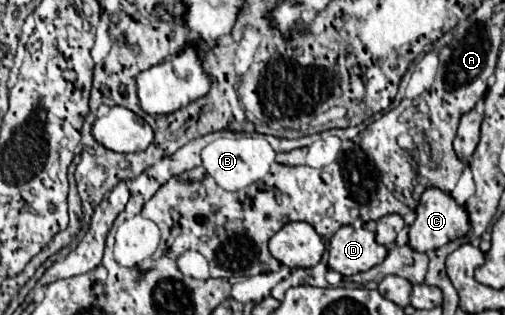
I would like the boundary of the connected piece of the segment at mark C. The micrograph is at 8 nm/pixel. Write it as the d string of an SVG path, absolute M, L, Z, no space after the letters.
M428 188L422 198L420 204L416 208L416 220L410 226L408 238L410 238L410 248L416 252L428 252L428 250L436 250L444 244L448 244L450 240L456 240L460 236L464 236L470 230L468 224L468 212L464 206L458 206L456 200L452 200L450 194L438 190L438 188Z

